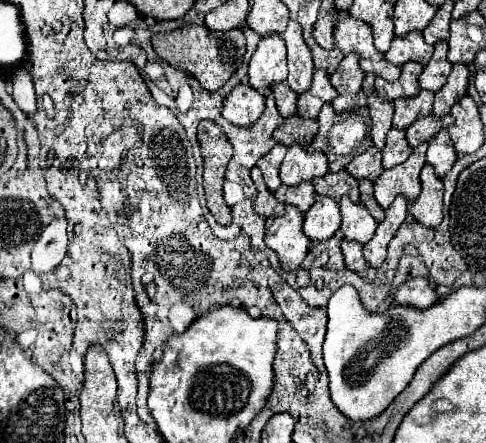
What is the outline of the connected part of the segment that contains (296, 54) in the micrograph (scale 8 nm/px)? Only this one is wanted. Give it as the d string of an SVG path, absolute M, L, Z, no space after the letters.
M288 21L288 27L284 31L284 41L288 47L288 85L296 93L304 93L314 75L314 63L308 45L302 39L302 29L296 21Z

